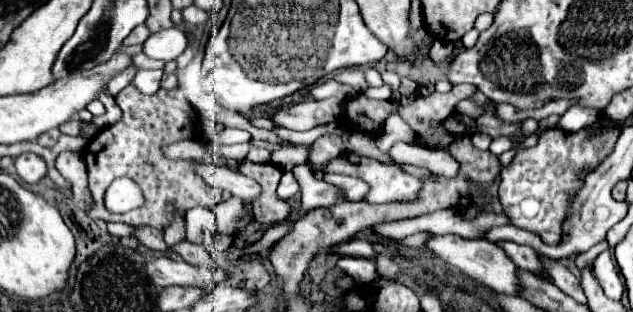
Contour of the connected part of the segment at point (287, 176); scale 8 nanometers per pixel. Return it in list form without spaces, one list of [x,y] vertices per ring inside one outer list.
[[[290,171],[284,173],[284,175],[282,175],[282,181],[280,181],[280,185],[278,185],[278,197],[280,197],[280,199],[290,199],[290,197],[294,197],[298,191],[300,191],[300,189],[298,189],[298,183],[296,183],[294,175],[292,175]]]

